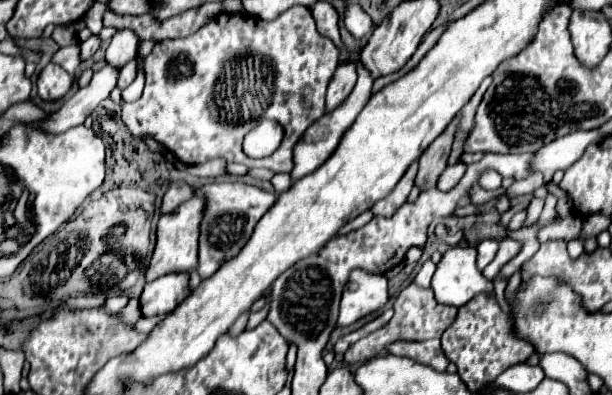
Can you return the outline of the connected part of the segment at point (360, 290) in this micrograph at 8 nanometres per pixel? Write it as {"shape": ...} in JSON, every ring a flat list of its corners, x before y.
{"shape":[[354,271,340,301,338,325,346,327,354,321,380,311,388,301,388,279,386,275]]}

